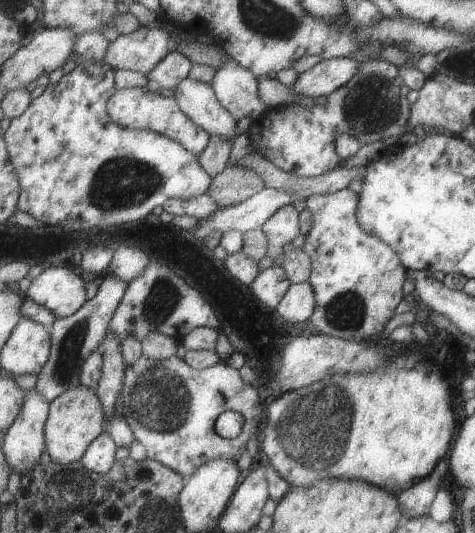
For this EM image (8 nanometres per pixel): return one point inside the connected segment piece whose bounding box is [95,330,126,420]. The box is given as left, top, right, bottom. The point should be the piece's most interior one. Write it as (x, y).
(109, 388)

